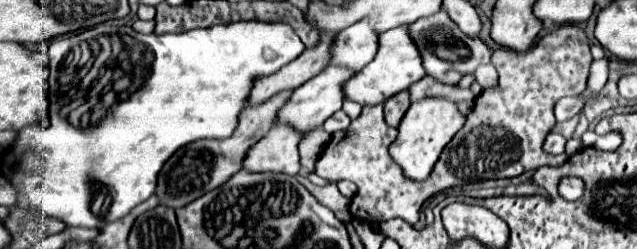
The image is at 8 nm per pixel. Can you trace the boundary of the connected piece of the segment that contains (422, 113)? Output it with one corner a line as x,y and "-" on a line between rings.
444,97
414,101
398,127
398,131
400,131
398,139
390,147
390,153
392,153
394,161
402,167
404,175
410,179
416,179
416,181
428,179
438,155
442,153
446,143
450,143
454,133
462,129
464,121
466,121
466,117
458,111
456,103
452,103

